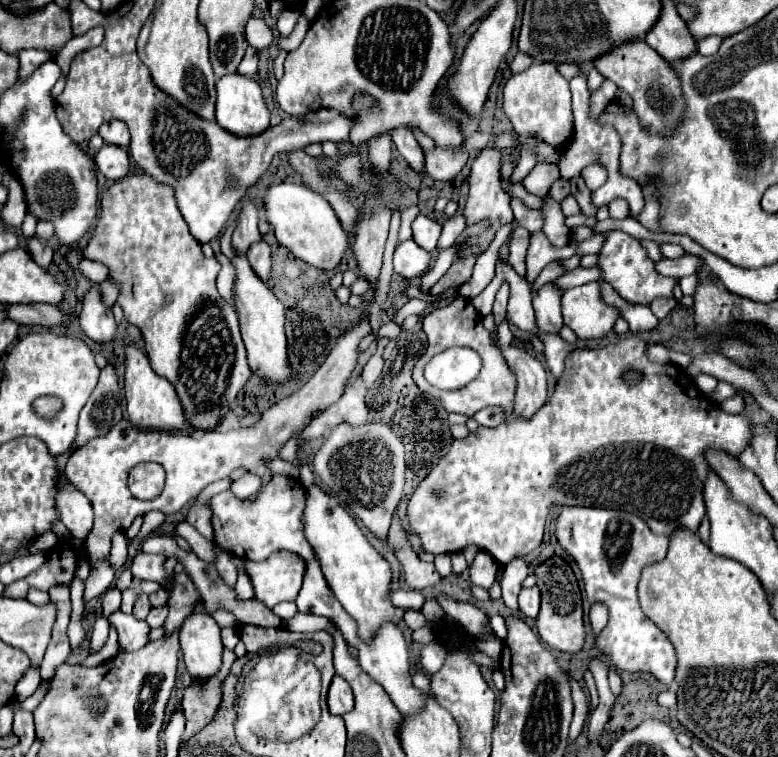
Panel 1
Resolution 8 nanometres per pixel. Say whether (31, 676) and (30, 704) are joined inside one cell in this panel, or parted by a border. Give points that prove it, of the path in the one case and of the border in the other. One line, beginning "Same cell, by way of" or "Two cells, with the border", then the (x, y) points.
Two cells, with the border (22, 702), (26, 698), (30, 697), (36, 691), (38, 685), (40, 684), (40, 681), (42, 680)

